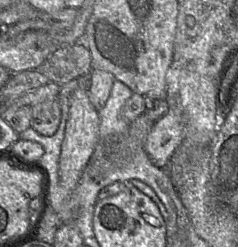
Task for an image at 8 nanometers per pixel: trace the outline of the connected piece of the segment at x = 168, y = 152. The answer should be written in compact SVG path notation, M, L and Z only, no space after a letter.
M173 111L155 121L147 135L143 148L153 164L158 168L168 165L172 154L184 140L184 126Z

